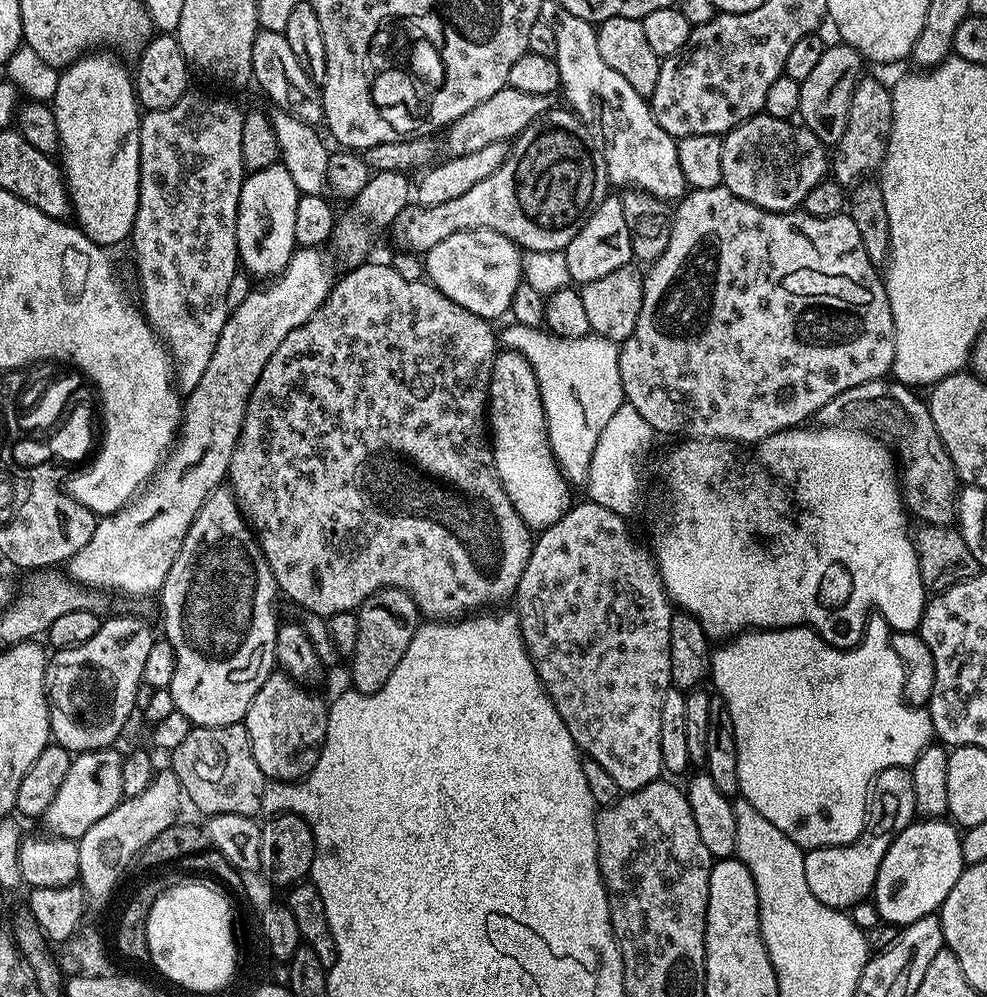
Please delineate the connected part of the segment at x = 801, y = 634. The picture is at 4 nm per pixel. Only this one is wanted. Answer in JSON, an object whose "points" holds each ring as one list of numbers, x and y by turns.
{"points":[[879,614,867,617,864,626,864,637,854,648,835,648,824,641,811,626,795,628,770,628,767,630,744,630,737,640,724,644,713,651,710,656,710,678,716,683,715,691,723,698,724,705,730,710,730,718,734,722,734,738,738,750,738,778,740,779,739,795,766,818,766,822,774,822,786,838,790,838,805,850,809,848,829,848,852,844,860,837,864,829,864,819,868,816,870,785,877,774,887,768,911,769,912,764,920,756,922,749,933,743,932,717,927,707,913,707,905,701,904,682,899,667,892,668,897,659,891,646,891,635,888,619]]}

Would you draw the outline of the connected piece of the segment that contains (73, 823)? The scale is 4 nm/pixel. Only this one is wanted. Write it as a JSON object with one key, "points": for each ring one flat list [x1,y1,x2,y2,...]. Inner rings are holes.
{"points":[[116,750,79,753,72,761,70,774,66,774,66,782,62,782,62,786,58,788,58,794,54,796,54,802,48,807,46,813,47,831,61,836,63,839,79,841,80,836,86,834,86,830,90,830,90,826,94,826,94,822,98,822,98,818,106,818,106,814,110,814,110,810,114,810,114,806,120,804,124,796,122,790,123,769,124,762,121,753,116,753]]}

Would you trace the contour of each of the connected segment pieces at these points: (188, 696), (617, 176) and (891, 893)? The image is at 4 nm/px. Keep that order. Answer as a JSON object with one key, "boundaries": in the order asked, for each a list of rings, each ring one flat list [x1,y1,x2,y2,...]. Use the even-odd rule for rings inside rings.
{"boundaries":[[[248,644,248,648,240,652,240,664,236,664,236,668,196,668,196,656,192,656,192,652,178,653,174,663,172,681,167,681,166,687,172,694,175,711,202,728,226,726,243,721,258,690,277,667,276,648,268,648,268,644,264,644,264,648,256,644,256,648,252,648,252,644]],[[651,108,644,112,644,116,636,116,636,120,632,120,632,129,640,132,640,136,628,136,628,140,636,140,636,144,608,152,608,158,602,162,607,183,612,183,616,188,630,188,626,190,647,194,660,202,679,201,685,195,686,185,682,166,678,166,677,141,666,130,662,130,662,126,658,126]],[[920,818,908,824,906,830,894,838,876,875,874,903,881,921,903,926,933,915,939,909,966,867,960,837,957,825,947,819]]]}

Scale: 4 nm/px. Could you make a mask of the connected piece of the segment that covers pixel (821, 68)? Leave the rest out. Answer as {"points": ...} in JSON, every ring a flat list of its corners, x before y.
{"points":[[836,42,836,45,825,47,821,60,806,74,806,78,800,81,800,110,798,113,803,127,808,128,815,134,826,146,836,146,847,130,847,116,850,114,851,99,854,98,854,92,859,86,863,68,866,67,866,61,860,53,852,49,848,44]]}

